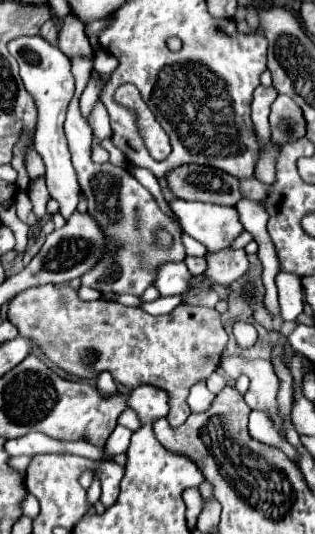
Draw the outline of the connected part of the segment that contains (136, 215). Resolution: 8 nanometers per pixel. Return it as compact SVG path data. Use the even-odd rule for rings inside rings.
M73 58L71 60L71 70L73 70L73 78L75 78L75 94L69 102L67 108L67 120L65 120L65 134L67 134L67 142L69 142L69 152L71 152L71 160L73 160L73 168L77 172L77 180L79 186L83 190L83 194L89 200L89 214L101 224L101 228L107 234L109 246L107 246L107 254L93 270L89 270L87 274L81 276L81 284L95 288L103 294L107 292L121 292L121 294L133 294L133 296L141 296L145 292L147 286L151 286L153 282L153 274L151 268L147 268L149 258L147 258L147 250L151 248L151 234L165 230L173 236L173 246L177 252L169 252L163 250L163 258L155 260L159 262L167 262L167 260L183 260L185 258L185 248L181 244L181 228L167 218L157 202L153 200L153 196L149 194L147 188L143 188L133 174L129 174L125 168L121 166L113 166L113 164L93 164L91 162L91 128L87 124L87 120L83 118L81 110L79 110L79 98L81 92L87 86L87 80L91 76L93 70L93 62L91 60L83 60L83 58Z

